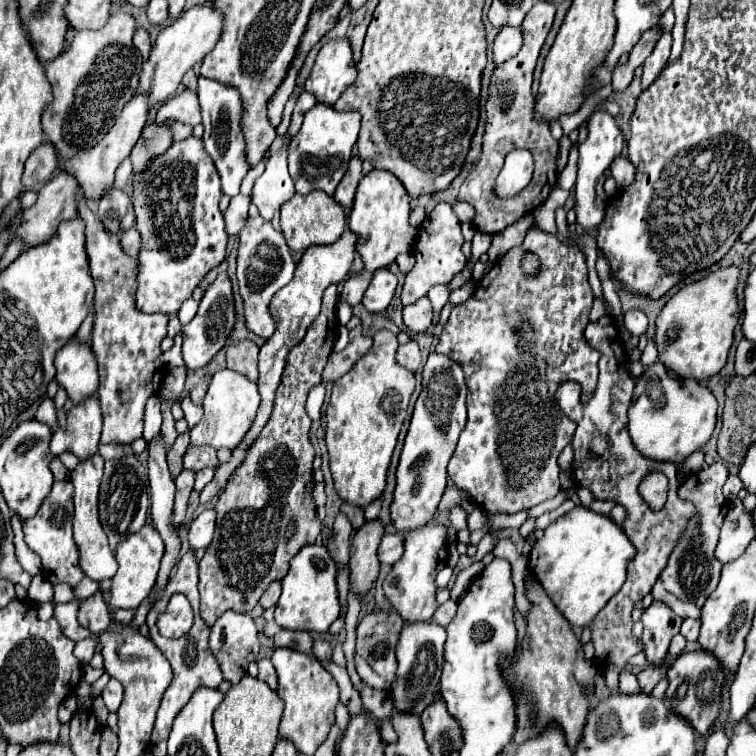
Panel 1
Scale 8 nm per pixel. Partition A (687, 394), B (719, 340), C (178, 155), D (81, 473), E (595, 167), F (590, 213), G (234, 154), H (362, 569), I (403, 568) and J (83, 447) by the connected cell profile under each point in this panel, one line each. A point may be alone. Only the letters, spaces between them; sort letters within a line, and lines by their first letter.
A
B
C
D
E F
G
H
I
J

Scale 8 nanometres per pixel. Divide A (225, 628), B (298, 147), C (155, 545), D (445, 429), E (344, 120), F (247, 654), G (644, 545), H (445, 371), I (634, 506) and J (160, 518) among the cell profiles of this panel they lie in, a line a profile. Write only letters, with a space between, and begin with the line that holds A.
A F
B E
C
D H
G I
J

